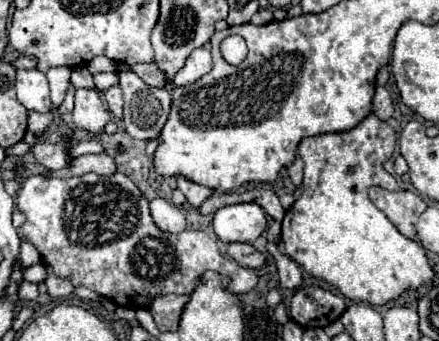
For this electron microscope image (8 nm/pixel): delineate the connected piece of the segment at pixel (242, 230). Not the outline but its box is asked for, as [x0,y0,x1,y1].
[214,204,266,242]

